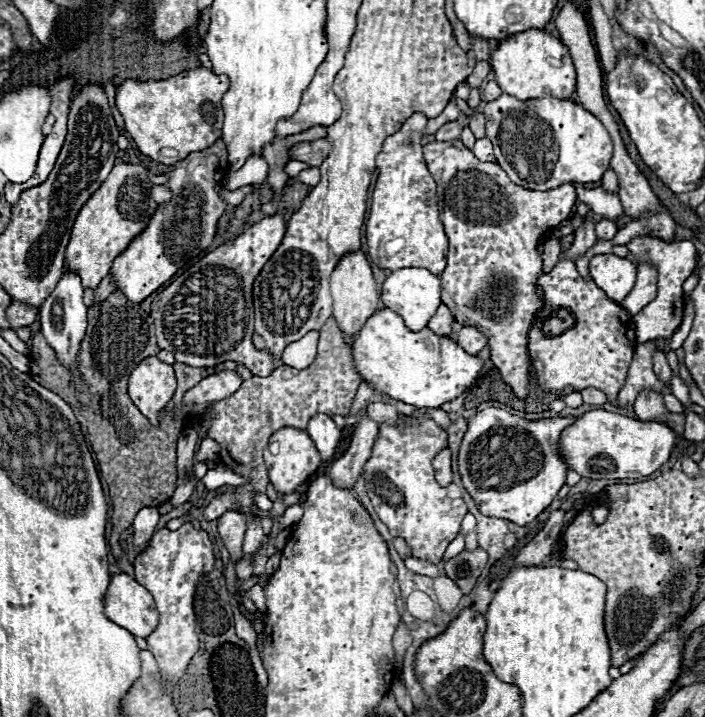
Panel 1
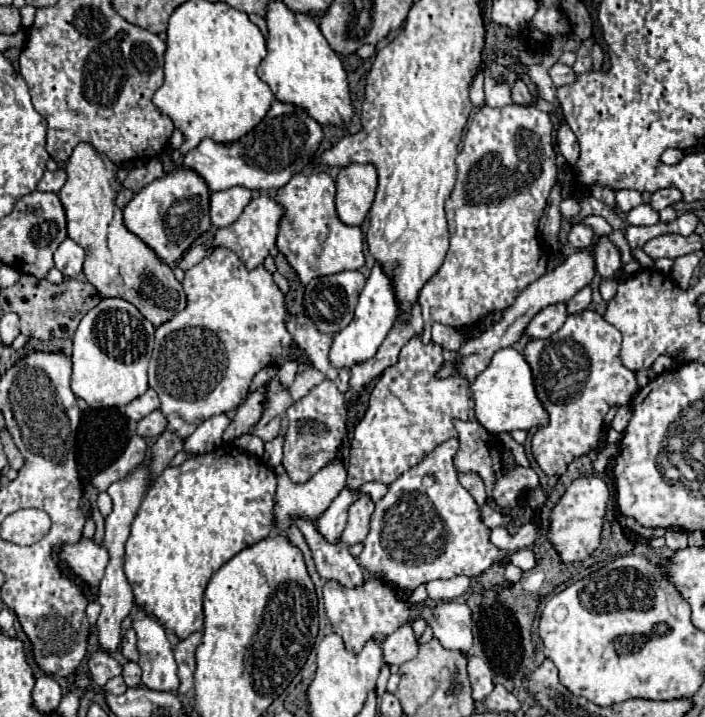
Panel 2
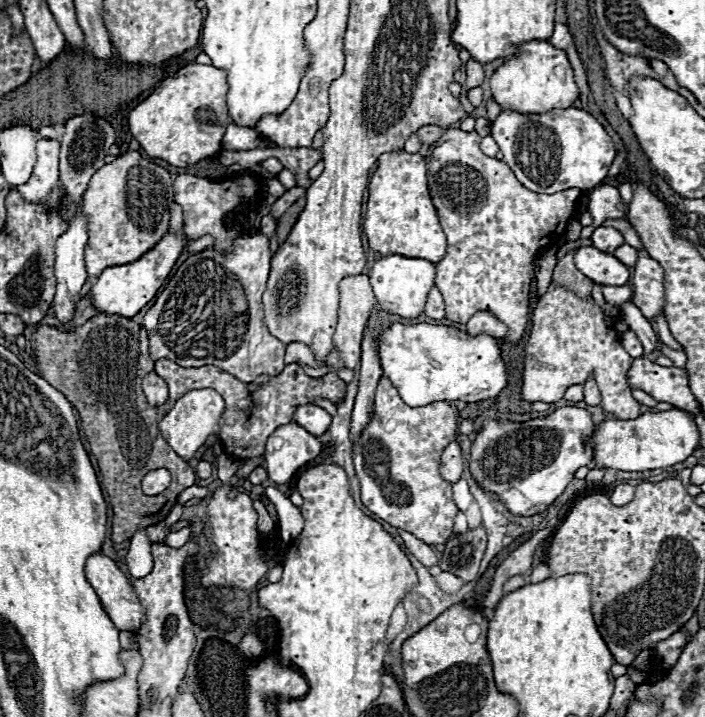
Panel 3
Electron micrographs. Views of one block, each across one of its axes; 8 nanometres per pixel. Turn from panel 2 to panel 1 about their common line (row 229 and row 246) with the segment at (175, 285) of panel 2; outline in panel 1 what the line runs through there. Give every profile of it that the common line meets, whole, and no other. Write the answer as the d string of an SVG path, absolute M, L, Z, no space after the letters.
M116 164L110 178L92 194L92 198L82 206L72 236L66 248L64 272L74 272L80 276L84 288L96 288L104 276L110 274L110 266L116 256L120 256L126 246L146 228L158 204L150 198L152 184L148 182L148 170L140 164Z

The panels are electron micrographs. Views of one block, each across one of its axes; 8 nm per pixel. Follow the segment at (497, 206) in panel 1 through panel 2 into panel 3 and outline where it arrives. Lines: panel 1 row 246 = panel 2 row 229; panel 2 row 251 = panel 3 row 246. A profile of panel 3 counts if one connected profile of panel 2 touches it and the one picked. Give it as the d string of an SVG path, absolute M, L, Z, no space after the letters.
M448 128L440 140L430 146L426 156L430 194L438 210L440 224L448 236L446 256L436 264L436 286L444 296L448 320L466 324L478 310L490 310L508 328L506 336L500 340L518 344L528 324L528 294L534 278L536 254L542 246L552 244L566 232L580 190L570 188L556 194L536 194L514 178L506 162L482 154L480 140L482 138L476 132Z

